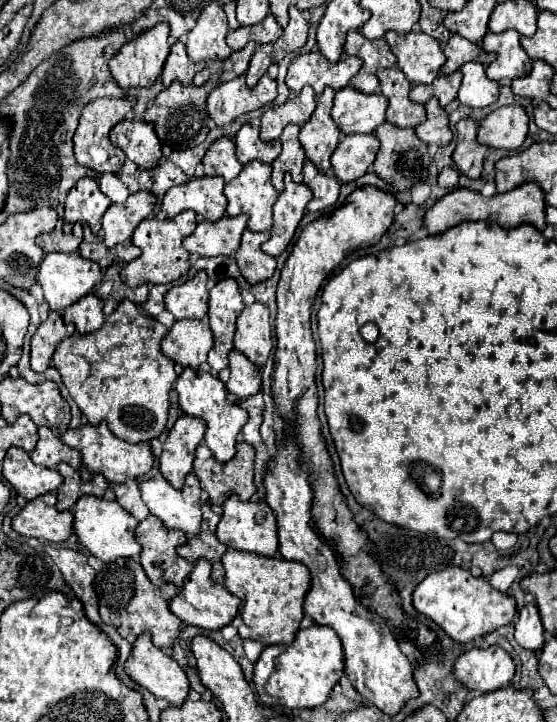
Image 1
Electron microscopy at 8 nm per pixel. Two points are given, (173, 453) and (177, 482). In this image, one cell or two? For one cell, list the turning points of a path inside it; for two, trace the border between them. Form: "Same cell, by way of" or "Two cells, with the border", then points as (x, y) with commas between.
Same cell, by way of (175, 468)

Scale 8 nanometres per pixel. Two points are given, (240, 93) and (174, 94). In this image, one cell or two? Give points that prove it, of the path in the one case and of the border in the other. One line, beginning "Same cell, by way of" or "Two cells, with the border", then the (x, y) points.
Two cells, with the border (211, 119), (208, 116), (206, 100), (208, 94), (210, 94), (210, 92), (212, 92), (214, 88), (217, 88), (221, 83)

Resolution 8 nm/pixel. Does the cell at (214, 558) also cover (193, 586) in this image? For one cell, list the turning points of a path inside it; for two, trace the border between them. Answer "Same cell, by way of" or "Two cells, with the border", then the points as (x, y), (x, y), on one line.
Two cells, with the border (195, 563), (198, 560), (206, 559), (212, 565), (211, 577), (217, 583), (224, 584)

